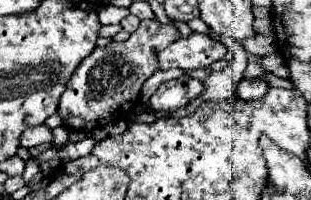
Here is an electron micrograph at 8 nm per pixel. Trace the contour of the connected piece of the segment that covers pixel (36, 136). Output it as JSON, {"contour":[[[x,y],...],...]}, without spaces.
{"contour":[[[45,123],[43,125],[37,125],[33,129],[27,129],[21,135],[21,145],[25,149],[31,149],[31,147],[41,145],[41,143],[53,143],[53,133],[51,133],[51,129]]]}

